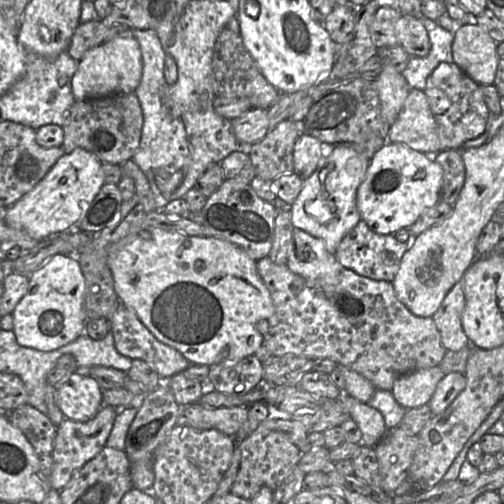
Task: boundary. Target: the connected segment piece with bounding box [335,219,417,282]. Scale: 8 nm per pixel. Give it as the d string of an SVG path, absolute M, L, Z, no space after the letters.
M364 220L347 233L339 243L335 256L343 268L373 279L393 282L405 252L413 245L417 236L411 236L406 242L396 239L393 234L378 234L372 231Z

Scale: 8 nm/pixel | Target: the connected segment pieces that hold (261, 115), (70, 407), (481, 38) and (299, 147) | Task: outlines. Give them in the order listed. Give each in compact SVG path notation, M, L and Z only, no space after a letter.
M251 109L231 120L233 132L240 144L253 145L270 132L267 112L265 109Z
M75 372L56 387L56 403L66 419L86 422L102 407L102 394L94 378Z
M478 24L461 25L452 43L454 63L479 85L494 85L498 44Z
M302 134L295 142L293 149L294 173L307 179L316 170L329 144L323 144L317 138Z

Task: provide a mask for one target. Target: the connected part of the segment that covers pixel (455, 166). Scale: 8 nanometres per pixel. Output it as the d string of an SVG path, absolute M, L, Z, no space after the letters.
M442 150L434 155L435 161L443 169L440 200L453 206L464 186L465 164L460 150Z

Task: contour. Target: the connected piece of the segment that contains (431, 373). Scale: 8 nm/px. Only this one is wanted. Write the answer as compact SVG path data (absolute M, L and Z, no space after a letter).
M439 365L419 369L398 377L391 393L405 409L419 407L429 403L437 384L444 376Z

